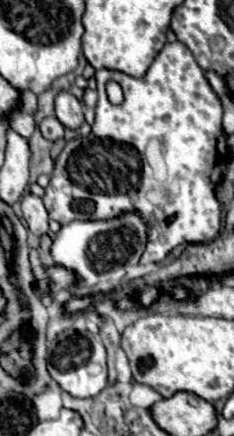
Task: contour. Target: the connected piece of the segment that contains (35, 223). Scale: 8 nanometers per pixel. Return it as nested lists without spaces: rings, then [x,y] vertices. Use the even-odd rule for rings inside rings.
[[[32,193],[24,195],[22,197],[22,213],[24,213],[24,219],[26,219],[26,223],[34,235],[40,237],[40,235],[46,235],[50,231],[48,211],[46,211],[40,197],[36,197]]]

